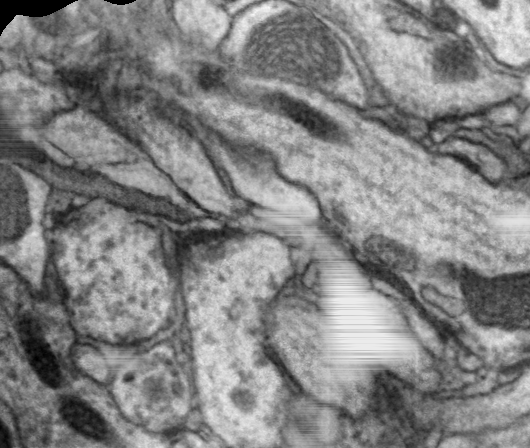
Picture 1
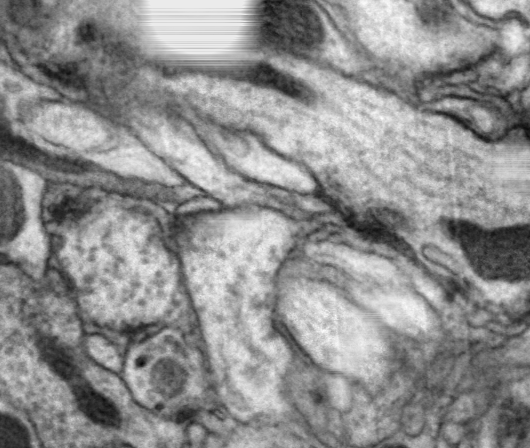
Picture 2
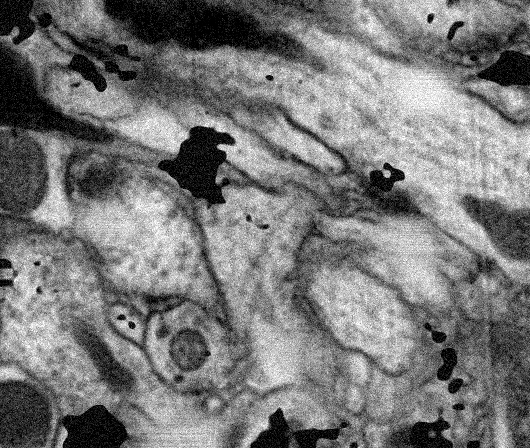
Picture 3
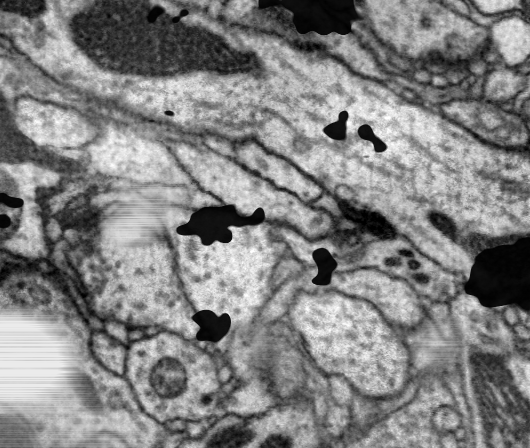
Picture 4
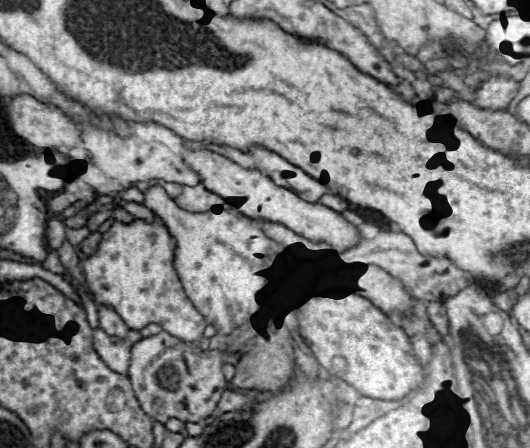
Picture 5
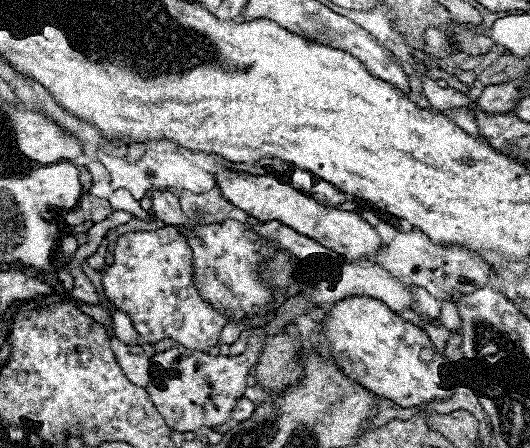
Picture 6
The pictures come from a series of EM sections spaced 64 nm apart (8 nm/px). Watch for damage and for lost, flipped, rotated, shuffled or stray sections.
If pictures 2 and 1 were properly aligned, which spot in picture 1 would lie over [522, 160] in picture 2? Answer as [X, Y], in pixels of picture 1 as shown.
[528, 209]

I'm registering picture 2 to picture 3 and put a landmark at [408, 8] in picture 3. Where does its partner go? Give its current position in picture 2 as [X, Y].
[378, 30]

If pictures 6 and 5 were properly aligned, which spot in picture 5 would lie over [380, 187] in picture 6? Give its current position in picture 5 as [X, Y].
[369, 184]

